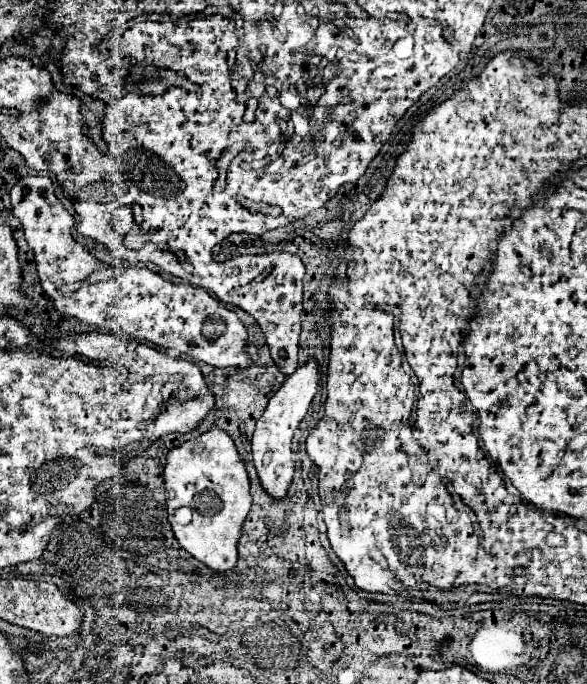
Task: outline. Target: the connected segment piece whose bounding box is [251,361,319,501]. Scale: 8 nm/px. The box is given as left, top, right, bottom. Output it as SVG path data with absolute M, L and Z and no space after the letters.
M309 361L307 365L299 367L293 375L289 375L285 379L281 389L269 399L265 413L257 421L257 427L255 427L255 433L253 433L253 439L251 439L253 465L257 469L261 487L265 489L267 495L271 495L277 501L287 495L287 489L291 485L291 477L293 477L293 471L295 471L293 461L291 461L291 439L293 439L297 425L305 417L305 413L307 413L307 409L313 401L313 395L317 393L317 387L319 387L317 363Z

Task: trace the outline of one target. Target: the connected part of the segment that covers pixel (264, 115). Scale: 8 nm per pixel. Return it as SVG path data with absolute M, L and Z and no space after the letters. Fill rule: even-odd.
M269 96L266 98L266 100L260 100L258 108L261 108L258 110L258 121L259 123L269 123L271 125L276 124L275 117L276 115L279 115L281 110L281 104L279 101L279 98L276 97L274 99L270 98ZM273 102L273 103L272 103ZM274 116L274 121L273 121ZM272 119L272 122L271 122Z

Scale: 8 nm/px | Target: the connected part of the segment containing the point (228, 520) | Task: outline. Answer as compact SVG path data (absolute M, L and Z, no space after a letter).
M211 429L193 441L185 441L167 455L165 489L169 521L179 545L213 571L231 571L237 563L237 543L251 509L249 477L233 439Z

